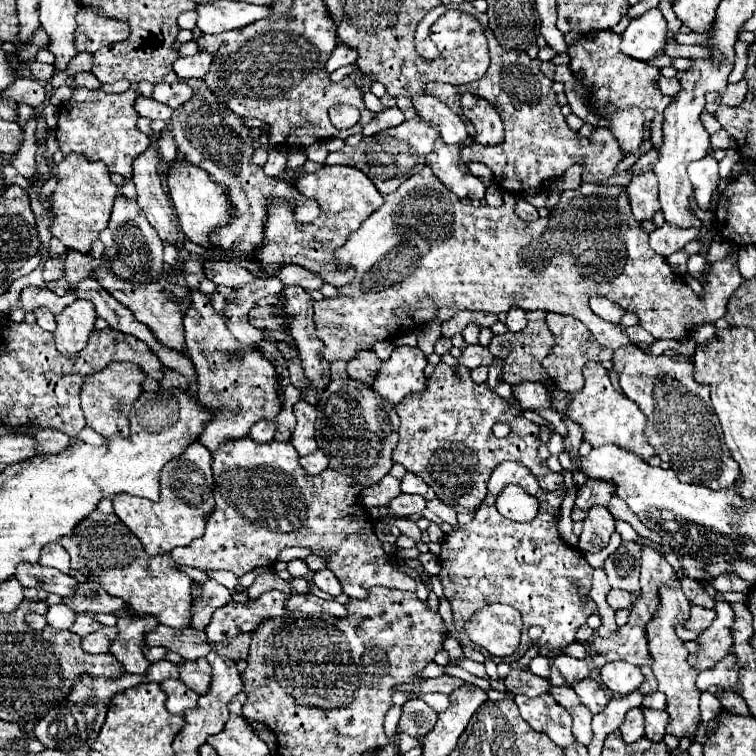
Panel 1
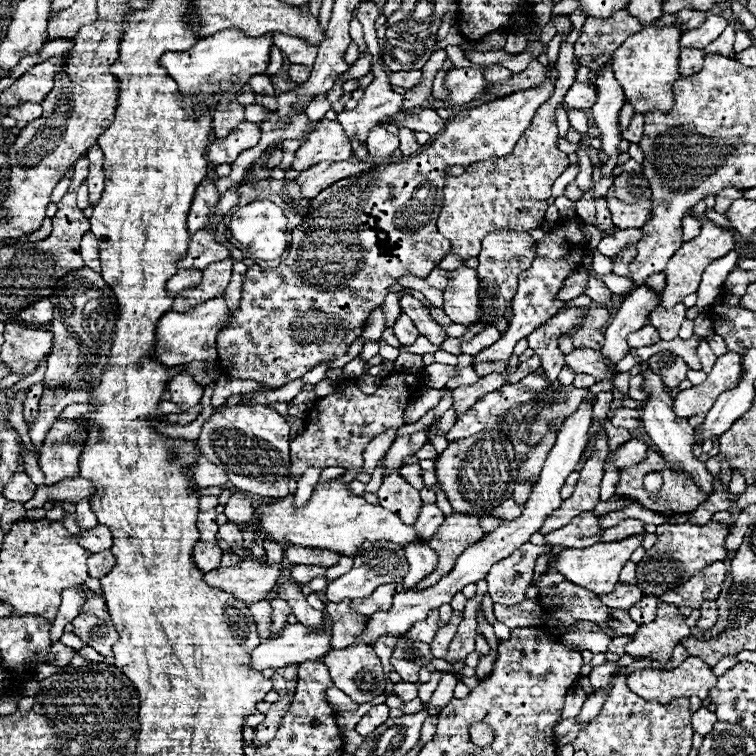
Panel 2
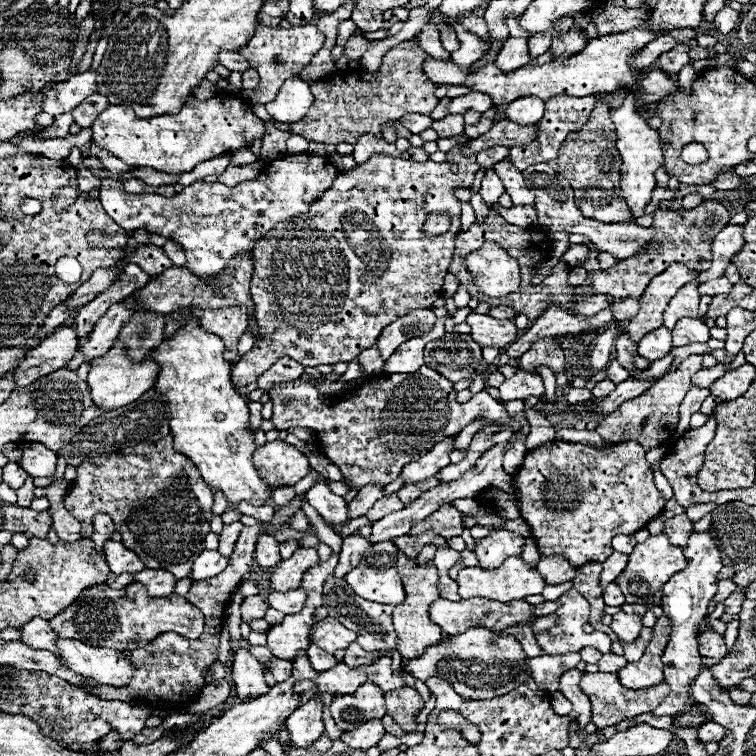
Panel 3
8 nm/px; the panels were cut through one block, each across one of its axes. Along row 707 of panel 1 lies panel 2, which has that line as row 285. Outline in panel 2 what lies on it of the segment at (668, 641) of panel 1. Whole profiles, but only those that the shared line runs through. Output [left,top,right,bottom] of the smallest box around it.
[660,222,736,308]

